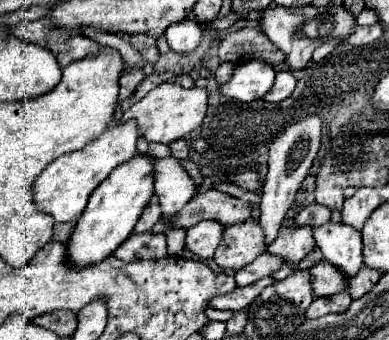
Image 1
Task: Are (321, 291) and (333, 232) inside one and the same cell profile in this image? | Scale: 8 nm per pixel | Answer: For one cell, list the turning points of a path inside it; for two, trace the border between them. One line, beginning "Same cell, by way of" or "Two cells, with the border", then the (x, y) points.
Two cells, with the border (323, 260), (339, 267), (342, 273), (351, 278)

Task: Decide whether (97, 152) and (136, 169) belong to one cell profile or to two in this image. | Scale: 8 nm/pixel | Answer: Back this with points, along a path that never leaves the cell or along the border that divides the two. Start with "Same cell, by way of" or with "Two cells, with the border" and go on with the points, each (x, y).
Two cells, with the border (76, 221), (84, 212), (84, 209), (87, 209), (91, 194), (107, 180), (108, 175), (115, 168), (119, 168), (121, 164), (128, 162), (137, 154)

